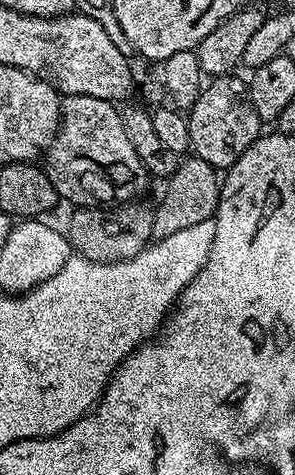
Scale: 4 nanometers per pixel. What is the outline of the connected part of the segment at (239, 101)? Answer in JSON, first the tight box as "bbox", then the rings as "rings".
{"bbox":[188,73,260,169],"rings":[[[231,73],[211,78],[188,110],[190,151],[216,169],[229,169],[260,137],[260,120],[250,100],[247,80],[238,77]]]}

